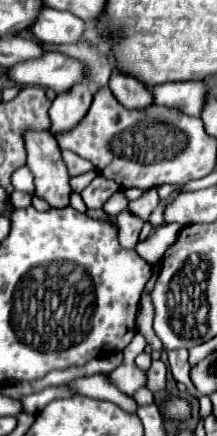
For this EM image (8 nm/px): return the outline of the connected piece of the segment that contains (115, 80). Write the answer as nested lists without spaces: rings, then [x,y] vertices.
[[[120,71],[112,73],[110,79],[110,89],[118,103],[122,103],[126,109],[144,109],[152,105],[152,95],[150,91],[134,77],[120,75]]]

